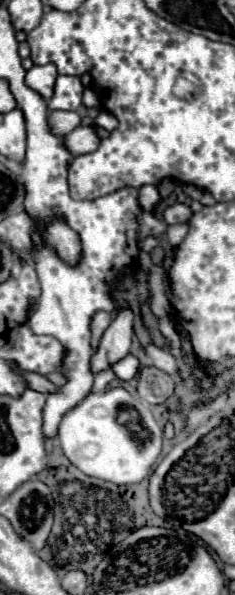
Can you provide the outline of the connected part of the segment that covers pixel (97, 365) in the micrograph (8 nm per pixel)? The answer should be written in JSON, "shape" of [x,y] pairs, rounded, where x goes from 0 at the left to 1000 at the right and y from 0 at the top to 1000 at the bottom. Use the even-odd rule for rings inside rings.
{"shape":[[[523,516],[464,553],[438,560],[430,576],[413,590],[387,597],[387,624],[421,627],[464,620],[481,610],[515,607],[532,597],[549,597],[557,570],[574,566],[566,556],[566,526],[549,516]]]}

